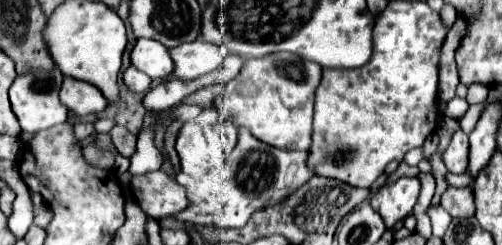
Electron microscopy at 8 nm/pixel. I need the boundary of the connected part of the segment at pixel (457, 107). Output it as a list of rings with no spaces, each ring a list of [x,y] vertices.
[[[453,98],[453,100],[447,102],[447,112],[445,112],[445,116],[459,120],[459,118],[467,112],[467,108],[469,108],[467,100],[463,100],[463,98]]]

